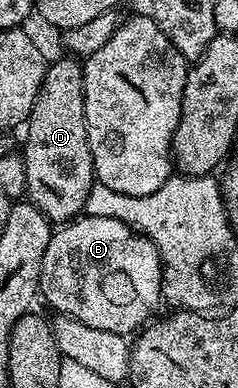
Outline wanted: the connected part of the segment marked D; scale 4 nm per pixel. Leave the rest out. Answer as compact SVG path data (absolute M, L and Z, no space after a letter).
M74 57L65 58L55 63L53 60L47 66L40 93L36 93L30 117L24 124L26 144L20 147L26 164L25 198L54 225L73 221L83 214L90 188L96 182L84 117L82 63Z

